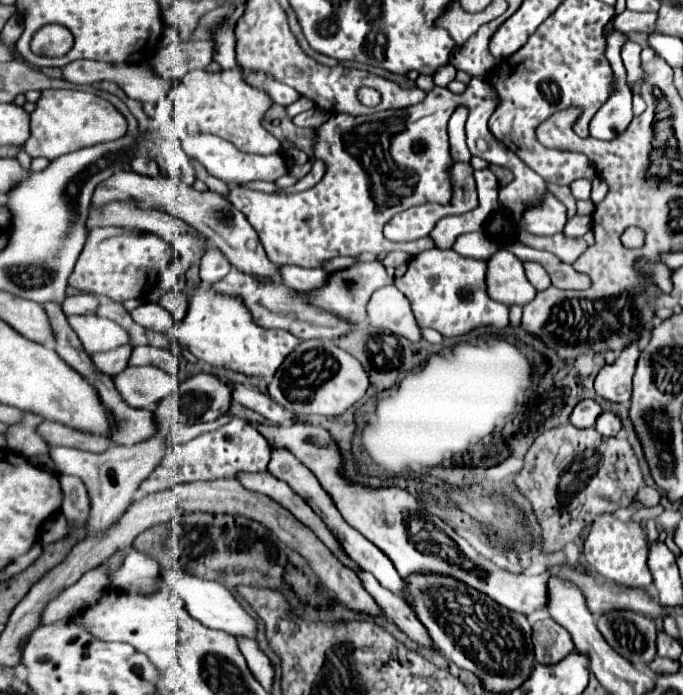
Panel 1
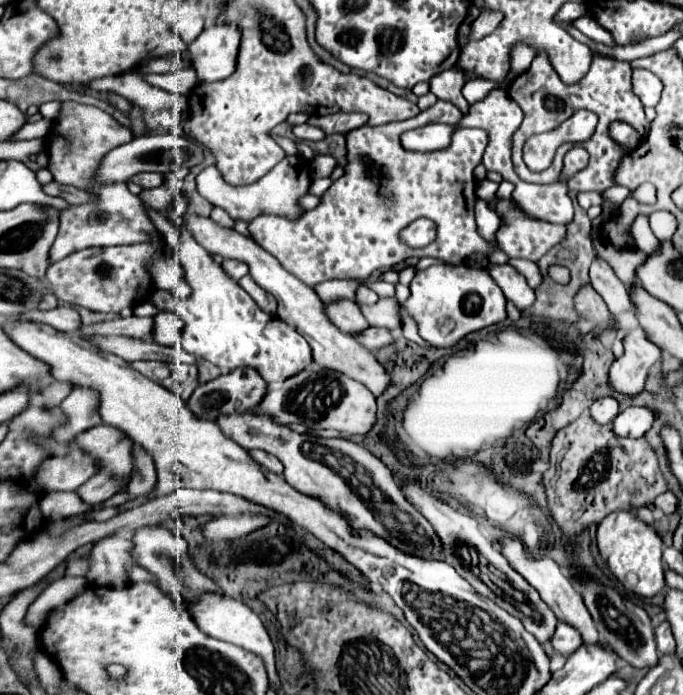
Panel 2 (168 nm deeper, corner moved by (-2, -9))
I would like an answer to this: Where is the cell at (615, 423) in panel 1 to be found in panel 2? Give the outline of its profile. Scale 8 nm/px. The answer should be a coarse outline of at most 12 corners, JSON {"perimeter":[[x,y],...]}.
{"perimeter":[[627,407],[613,421],[621,437],[643,437],[657,413]]}

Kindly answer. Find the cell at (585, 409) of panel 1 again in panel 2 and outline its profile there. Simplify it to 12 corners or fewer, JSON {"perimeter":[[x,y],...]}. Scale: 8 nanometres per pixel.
{"perimeter":[[601,397],[591,405],[597,423],[609,423],[619,415],[613,397]]}

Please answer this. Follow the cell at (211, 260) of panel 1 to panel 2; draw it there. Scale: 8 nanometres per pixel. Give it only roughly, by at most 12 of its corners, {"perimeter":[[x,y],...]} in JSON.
{"perimeter":[[223,261],[225,269],[235,281],[249,273],[247,263]]}

